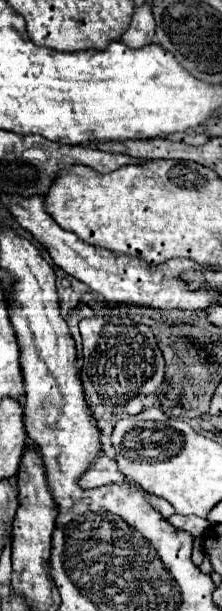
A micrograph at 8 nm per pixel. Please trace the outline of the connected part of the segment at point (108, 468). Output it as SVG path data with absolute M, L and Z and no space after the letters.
M103 454L95 464L91 464L91 468L85 472L85 476L81 476L79 484L83 484L83 488L97 488L103 484L119 482L121 478L123 478L123 474L117 470L117 462Z

